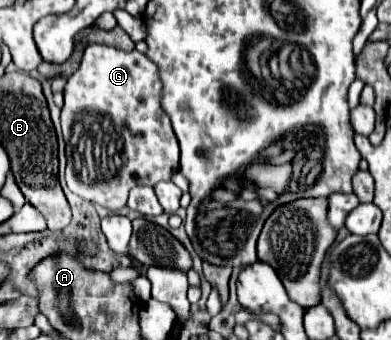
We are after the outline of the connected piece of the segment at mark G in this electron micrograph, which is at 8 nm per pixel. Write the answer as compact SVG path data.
M90 43L86 49L84 49L84 55L82 55L82 61L80 61L80 67L76 73L70 75L66 87L64 87L64 107L62 107L62 133L64 133L64 141L66 141L66 157L68 157L68 165L66 165L66 185L72 193L80 195L82 199L88 199L92 203L98 203L110 211L120 211L124 205L126 205L126 199L128 199L128 191L136 185L156 185L158 181L170 181L170 177L178 171L178 161L180 161L180 149L178 149L178 141L176 141L176 135L172 131L172 125L170 125L170 119L166 117L166 113L162 111L160 107L160 81L158 81L158 69L156 65L140 51L120 51L120 49L114 49L114 47L108 47L108 45L102 45L102 43Z

